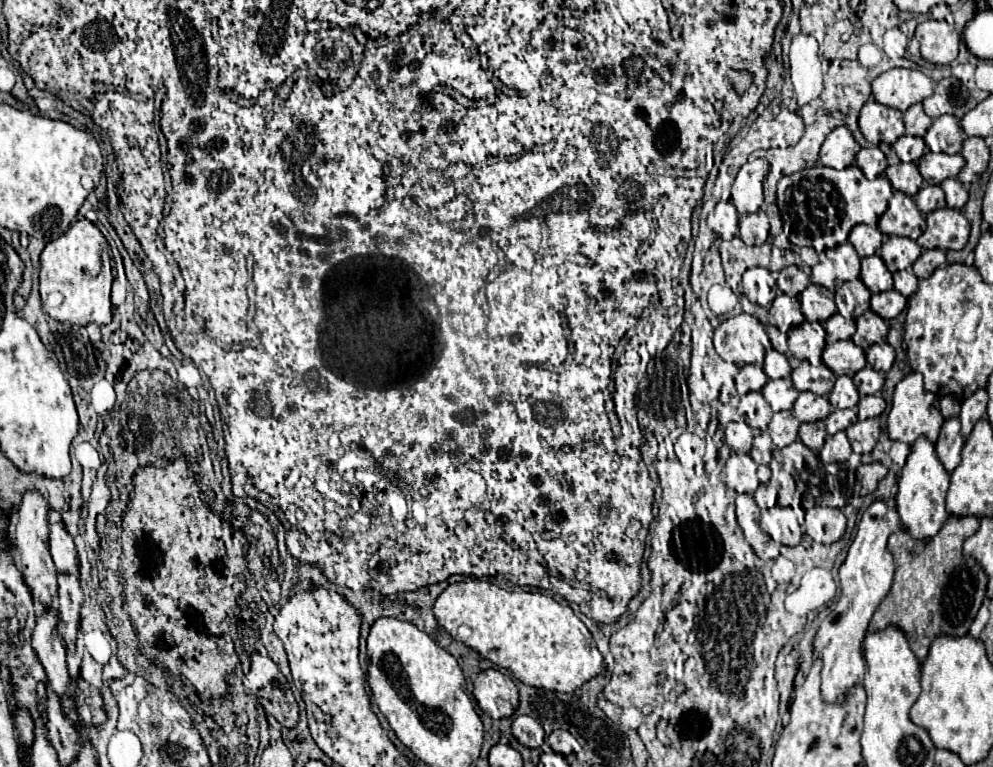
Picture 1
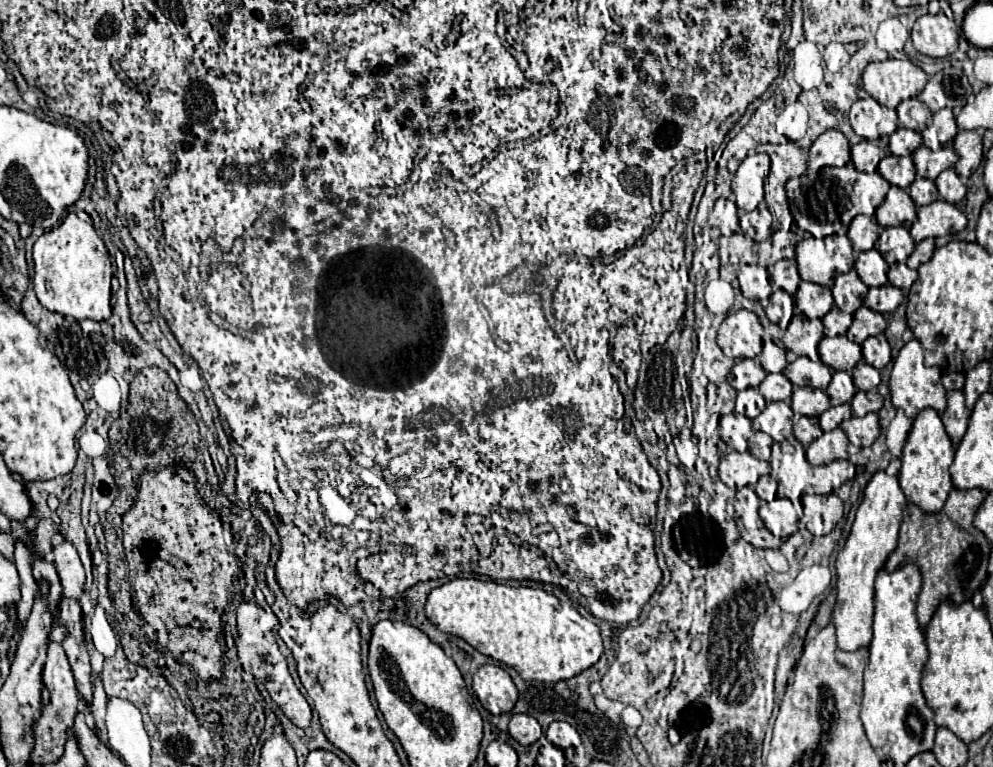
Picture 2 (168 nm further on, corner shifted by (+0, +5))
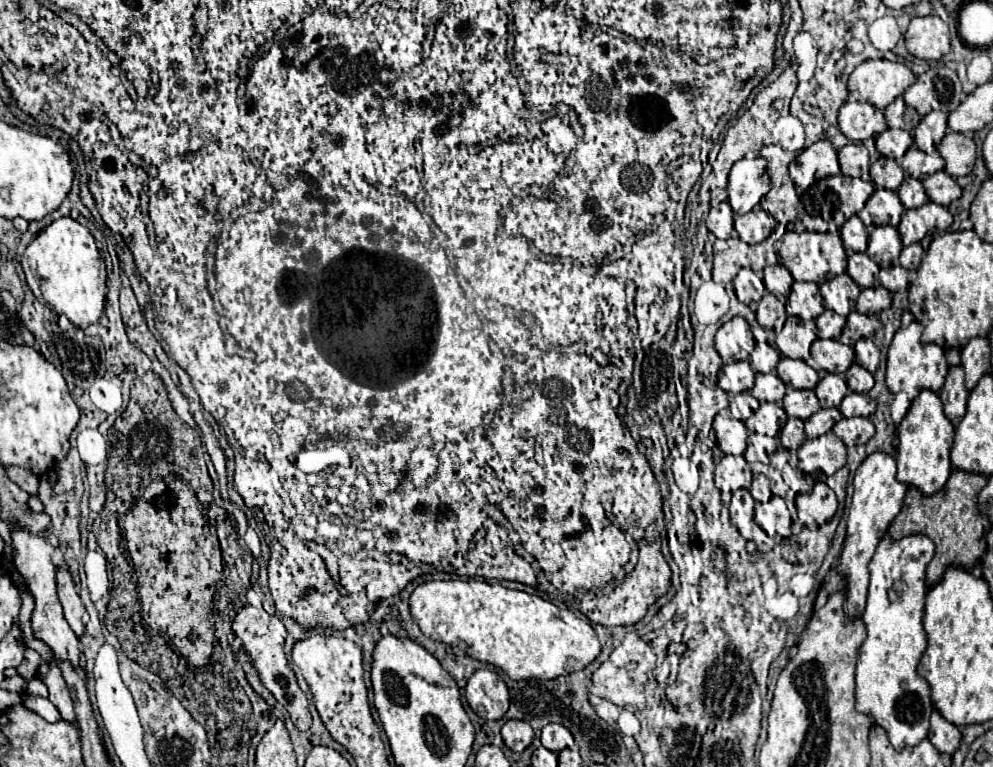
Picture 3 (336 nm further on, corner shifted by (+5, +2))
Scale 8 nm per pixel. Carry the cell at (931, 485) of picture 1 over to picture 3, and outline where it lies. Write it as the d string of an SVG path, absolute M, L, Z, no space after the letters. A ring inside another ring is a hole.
M921 389L921 393L911 401L911 407L897 427L899 447L897 447L897 479L901 483L917 487L923 495L933 495L941 491L951 473L951 445L955 437L953 423L943 413L943 403L939 393L931 389Z

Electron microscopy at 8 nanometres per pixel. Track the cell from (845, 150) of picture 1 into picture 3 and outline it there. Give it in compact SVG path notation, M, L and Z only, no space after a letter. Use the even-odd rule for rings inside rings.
M827 139L803 149L801 155L789 163L789 177L799 191L805 191L823 177L839 173L841 169L837 161L837 149Z

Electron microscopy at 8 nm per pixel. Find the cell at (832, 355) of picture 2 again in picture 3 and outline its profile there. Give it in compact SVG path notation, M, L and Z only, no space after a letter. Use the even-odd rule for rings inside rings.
M817 339L811 345L811 359L815 361L815 365L827 373L845 373L853 359L855 359L855 351L849 345L843 345L839 341L825 341L825 339Z

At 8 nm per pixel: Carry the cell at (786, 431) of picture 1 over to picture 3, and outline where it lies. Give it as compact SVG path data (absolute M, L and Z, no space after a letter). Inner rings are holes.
M761 403L761 407L745 421L749 431L763 433L769 437L779 437L783 425L787 421L787 413L775 403Z

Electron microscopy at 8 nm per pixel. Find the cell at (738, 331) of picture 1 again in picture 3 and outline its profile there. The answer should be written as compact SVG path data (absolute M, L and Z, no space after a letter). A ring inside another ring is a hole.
M733 317L731 321L723 323L715 335L715 349L721 355L723 363L745 361L753 351L753 335L749 323L741 317Z

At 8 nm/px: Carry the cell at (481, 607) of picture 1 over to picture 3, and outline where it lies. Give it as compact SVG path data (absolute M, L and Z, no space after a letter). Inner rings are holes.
M455 579L455 581L425 581L417 585L409 597L413 621L425 637L463 649L469 657L499 667L509 679L555 679L583 669L599 655L599 641L593 627L571 611L561 611L549 601L525 591L513 591L499 583L481 579Z

